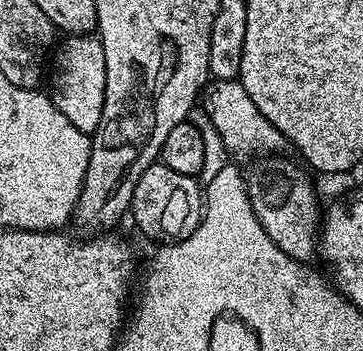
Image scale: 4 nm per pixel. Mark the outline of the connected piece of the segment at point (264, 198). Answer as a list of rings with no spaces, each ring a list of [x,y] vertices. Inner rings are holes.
[[[274,162],[263,174],[258,174],[249,183],[249,193],[252,208],[263,226],[264,232],[271,237],[276,248],[286,252],[288,256],[300,263],[309,263],[313,254],[317,255],[320,250],[320,210],[318,214],[318,194],[310,183],[311,175],[305,169],[293,166],[290,162]]]

